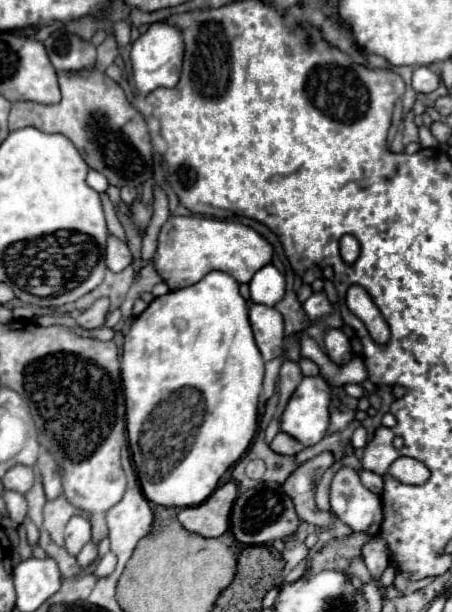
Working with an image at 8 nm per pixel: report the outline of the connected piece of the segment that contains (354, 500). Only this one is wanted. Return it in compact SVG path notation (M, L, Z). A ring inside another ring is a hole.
M348 465L340 467L332 479L330 509L356 533L376 535L380 531L380 497L368 491L360 481L360 473Z

